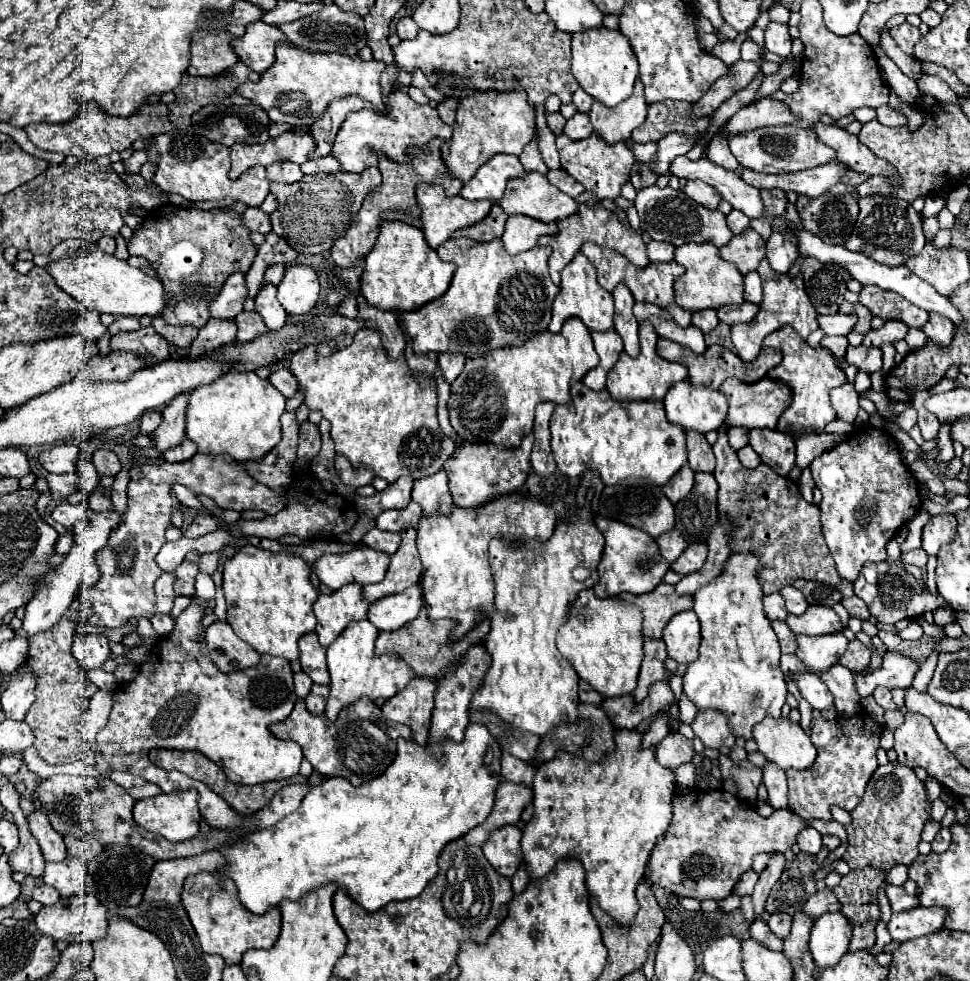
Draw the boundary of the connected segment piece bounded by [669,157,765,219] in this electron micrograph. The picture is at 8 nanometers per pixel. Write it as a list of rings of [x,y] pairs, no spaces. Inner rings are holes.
[[[677,157],[673,161],[673,169],[669,169],[673,175],[683,179],[701,179],[715,187],[725,201],[733,205],[733,209],[745,213],[749,219],[765,217],[765,205],[761,201],[759,189],[753,189],[751,185],[745,185],[737,173],[727,171],[707,157],[701,157],[699,161],[689,161],[685,157]]]

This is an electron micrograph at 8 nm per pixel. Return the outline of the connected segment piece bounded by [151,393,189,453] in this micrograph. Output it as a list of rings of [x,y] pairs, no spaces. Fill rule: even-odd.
[[[183,393],[181,397],[175,397],[165,409],[163,409],[163,421],[159,429],[153,433],[151,445],[159,453],[165,453],[167,449],[173,449],[183,443],[185,439],[185,405],[187,405],[187,395]]]

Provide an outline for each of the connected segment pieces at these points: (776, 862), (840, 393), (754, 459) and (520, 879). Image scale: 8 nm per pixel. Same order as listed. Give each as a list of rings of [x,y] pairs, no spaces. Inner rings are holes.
[[[779,853],[779,855],[773,855],[769,865],[759,873],[759,881],[757,881],[755,891],[751,895],[751,901],[753,901],[757,917],[765,911],[765,901],[769,897],[769,891],[779,881],[779,877],[783,873],[783,867],[785,867],[785,857]]]
[[[845,383],[831,391],[831,405],[837,417],[845,423],[853,423],[859,411],[859,395],[851,383]]]
[[[749,445],[743,447],[743,449],[739,449],[737,451],[737,457],[739,457],[741,465],[745,465],[747,469],[755,469],[759,465],[759,457],[757,457],[757,453]]]
[[[522,863],[511,879],[514,894],[520,894],[526,888],[528,881],[529,876],[527,873],[527,869],[525,867],[525,864]]]

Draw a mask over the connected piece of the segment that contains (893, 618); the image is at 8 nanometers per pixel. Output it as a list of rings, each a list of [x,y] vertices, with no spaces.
[[[901,561],[867,563],[865,569],[861,569],[853,587],[855,587],[855,595],[865,601],[871,615],[879,623],[889,623],[889,625],[897,623],[899,619],[915,619],[925,611],[933,611],[945,605],[945,601],[939,595],[931,595],[927,591],[925,583],[919,583],[911,573],[907,573]]]

